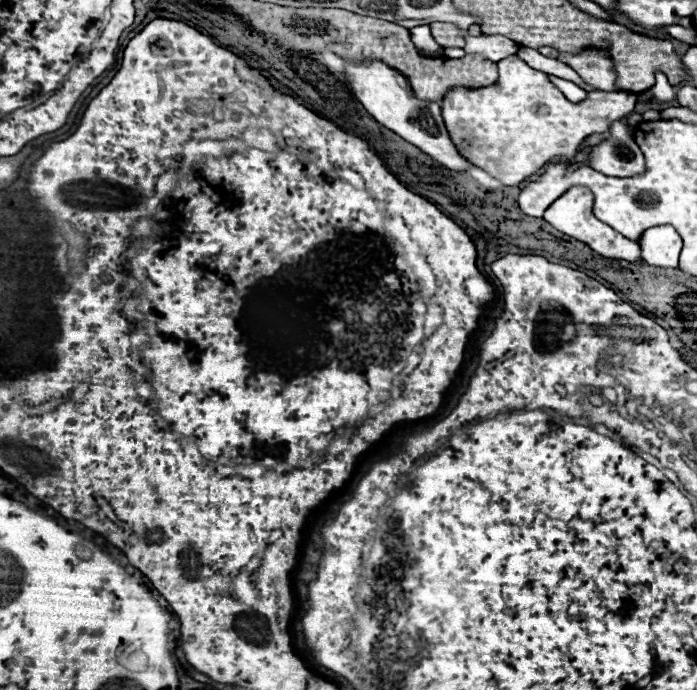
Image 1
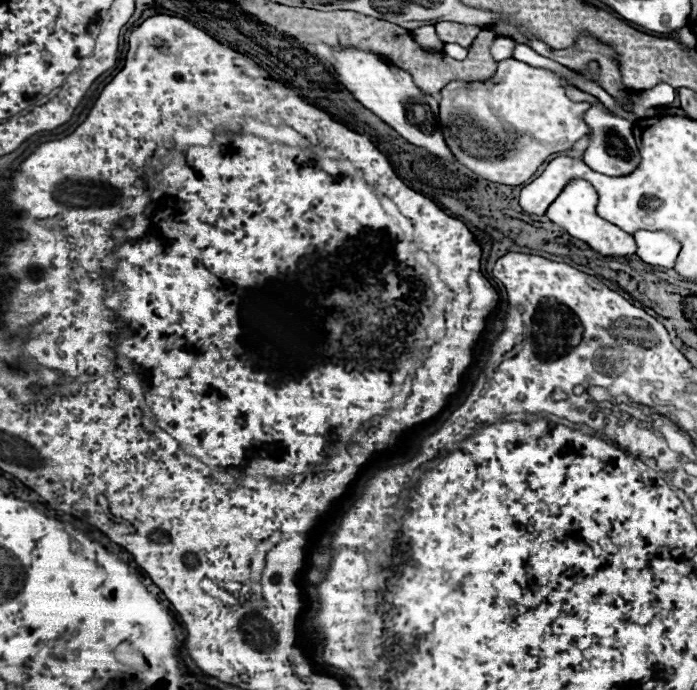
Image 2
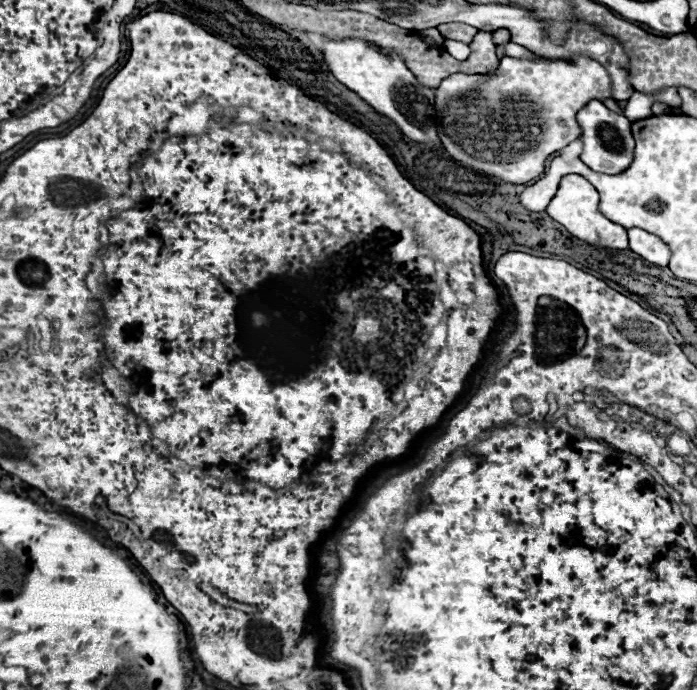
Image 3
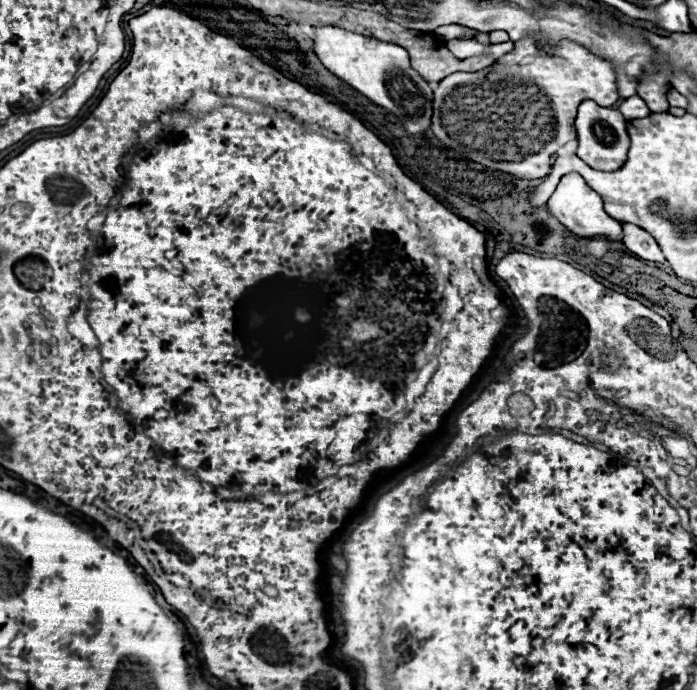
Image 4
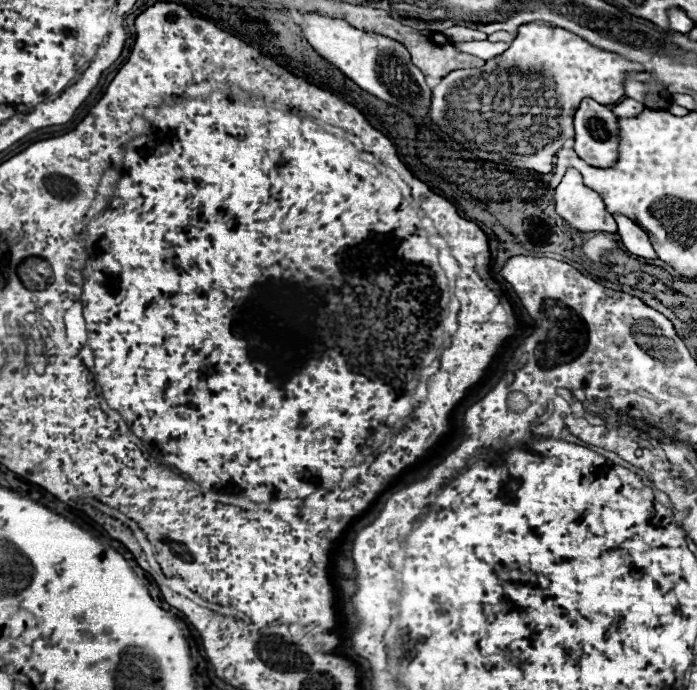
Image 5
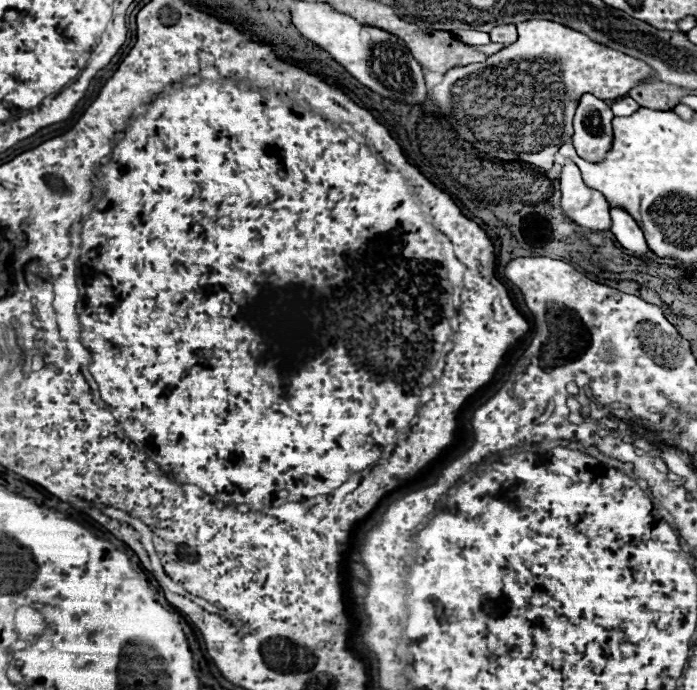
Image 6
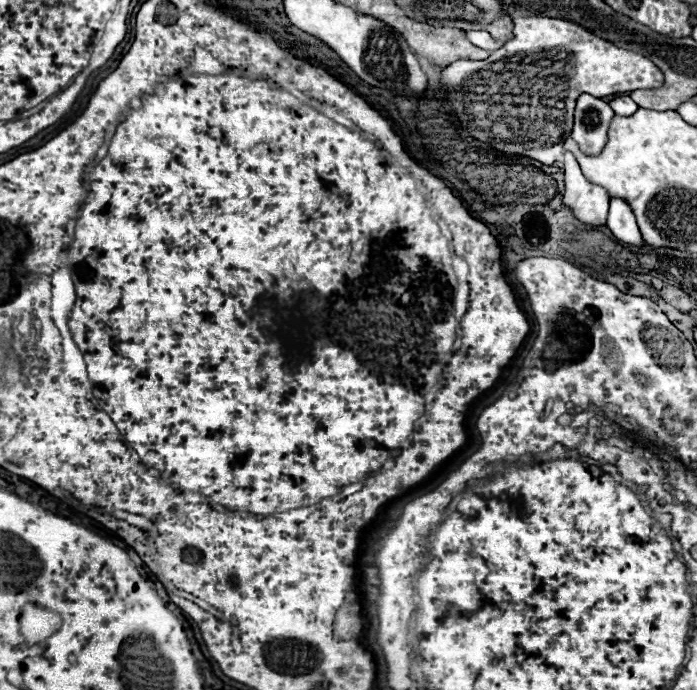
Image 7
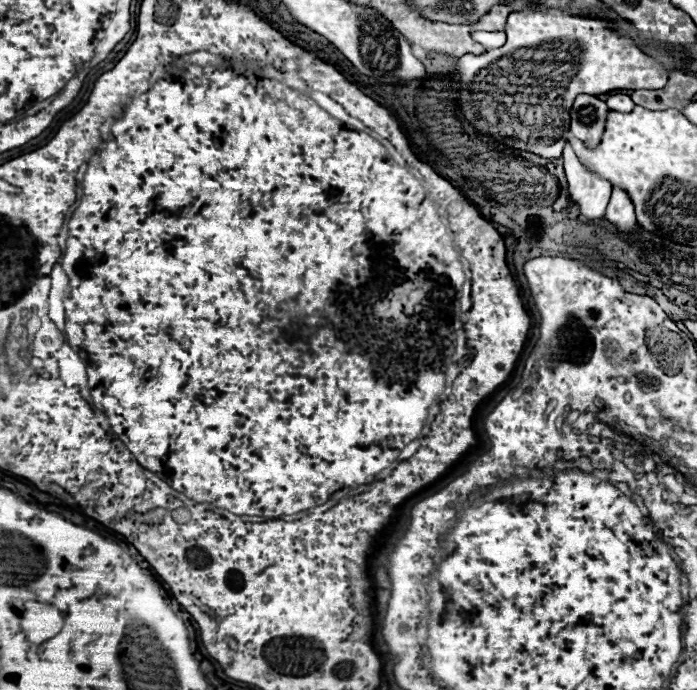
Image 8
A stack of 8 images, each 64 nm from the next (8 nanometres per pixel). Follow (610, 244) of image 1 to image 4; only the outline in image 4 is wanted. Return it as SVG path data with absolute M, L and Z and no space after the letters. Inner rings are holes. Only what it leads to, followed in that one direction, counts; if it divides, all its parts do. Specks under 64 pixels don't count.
M570 172L562 176L558 188L548 200L550 212L576 236L606 236L612 242L622 242L622 226L614 218L610 218L602 208L602 198L584 182L584 178L578 172Z

